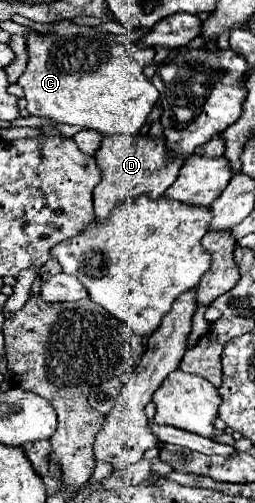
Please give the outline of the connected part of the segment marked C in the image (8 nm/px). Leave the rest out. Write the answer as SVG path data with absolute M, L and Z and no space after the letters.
M69 20L57 22L51 32L45 36L27 36L27 52L29 62L27 70L19 76L17 84L25 90L27 110L31 116L51 118L55 122L77 124L81 128L97 130L101 134L127 134L137 136L139 130L145 126L147 116L151 114L155 100L159 98L157 88L145 74L147 66L155 64L155 50L139 50L133 44L115 42L105 32L91 30L89 26L77 26Z

